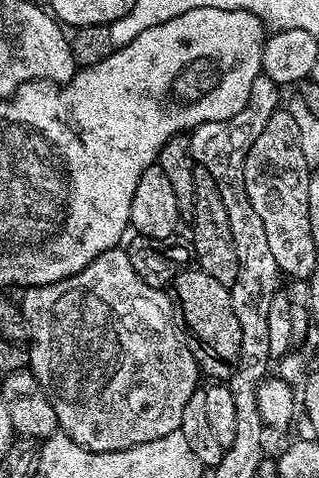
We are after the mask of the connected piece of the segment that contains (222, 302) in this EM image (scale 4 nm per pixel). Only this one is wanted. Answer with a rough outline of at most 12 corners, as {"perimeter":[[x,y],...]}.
{"perimeter":[[189,266],[170,292],[183,327],[235,361],[242,326],[229,285]]}

